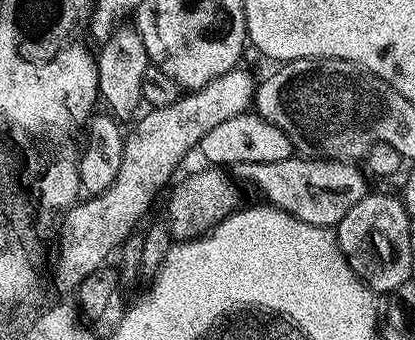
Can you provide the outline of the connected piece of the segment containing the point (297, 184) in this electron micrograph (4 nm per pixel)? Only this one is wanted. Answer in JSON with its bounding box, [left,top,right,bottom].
[251,155,369,227]

